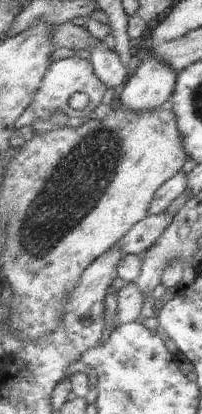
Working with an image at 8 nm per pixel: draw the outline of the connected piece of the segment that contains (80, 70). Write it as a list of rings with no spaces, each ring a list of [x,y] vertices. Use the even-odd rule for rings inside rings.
[[[74,56],[53,62],[44,76],[40,91],[36,92],[35,100],[32,102],[31,107],[28,108],[25,114],[18,120],[17,128],[20,129],[23,126],[30,126],[30,124],[40,122],[40,120],[50,121],[52,120],[52,114],[54,114],[56,110],[62,110],[69,118],[76,117],[88,120],[93,117],[96,108],[102,104],[102,98],[104,98],[104,94],[106,94],[108,90],[106,84],[96,75],[94,66],[90,63],[90,60]],[[76,92],[88,96],[89,103],[83,110],[75,110],[70,106],[70,96],[76,94]]]

